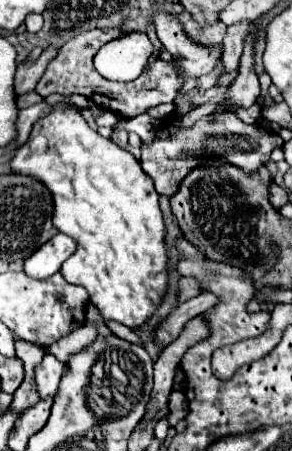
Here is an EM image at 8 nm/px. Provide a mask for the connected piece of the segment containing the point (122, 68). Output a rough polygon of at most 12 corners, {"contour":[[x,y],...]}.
{"contour":[[127,32],[99,48],[103,78],[129,82],[141,74],[153,44]]}

